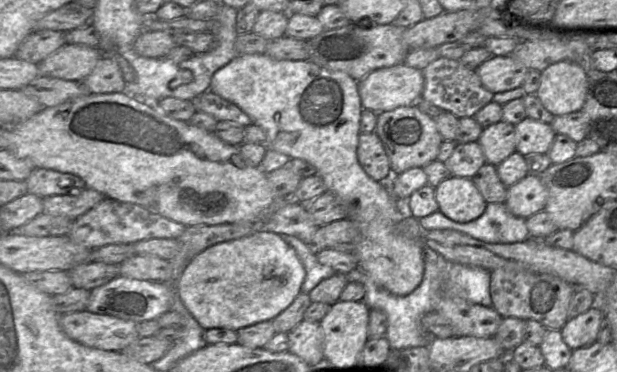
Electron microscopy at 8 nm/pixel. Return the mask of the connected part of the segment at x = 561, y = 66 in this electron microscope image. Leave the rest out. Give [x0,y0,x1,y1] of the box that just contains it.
[536,61,587,115]

